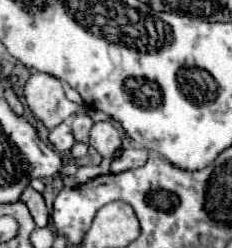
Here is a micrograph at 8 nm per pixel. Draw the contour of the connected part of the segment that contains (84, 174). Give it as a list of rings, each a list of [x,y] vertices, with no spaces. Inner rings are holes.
[[[95,123],[91,129],[91,147],[95,147],[103,161],[99,167],[91,167],[91,169],[79,169],[75,177],[65,177],[63,183],[65,187],[73,187],[75,183],[87,183],[89,179],[95,179],[99,175],[109,173],[109,165],[113,161],[113,157],[117,155],[117,151],[121,149],[121,129],[115,123]]]

